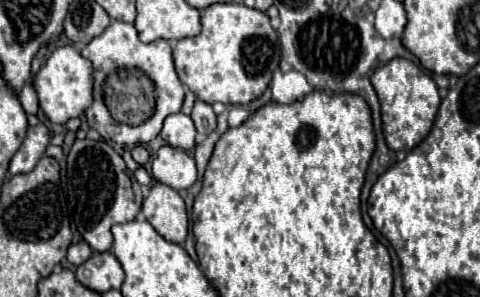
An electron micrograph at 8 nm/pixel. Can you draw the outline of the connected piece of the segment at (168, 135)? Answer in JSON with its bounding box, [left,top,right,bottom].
[160,112,196,150]

